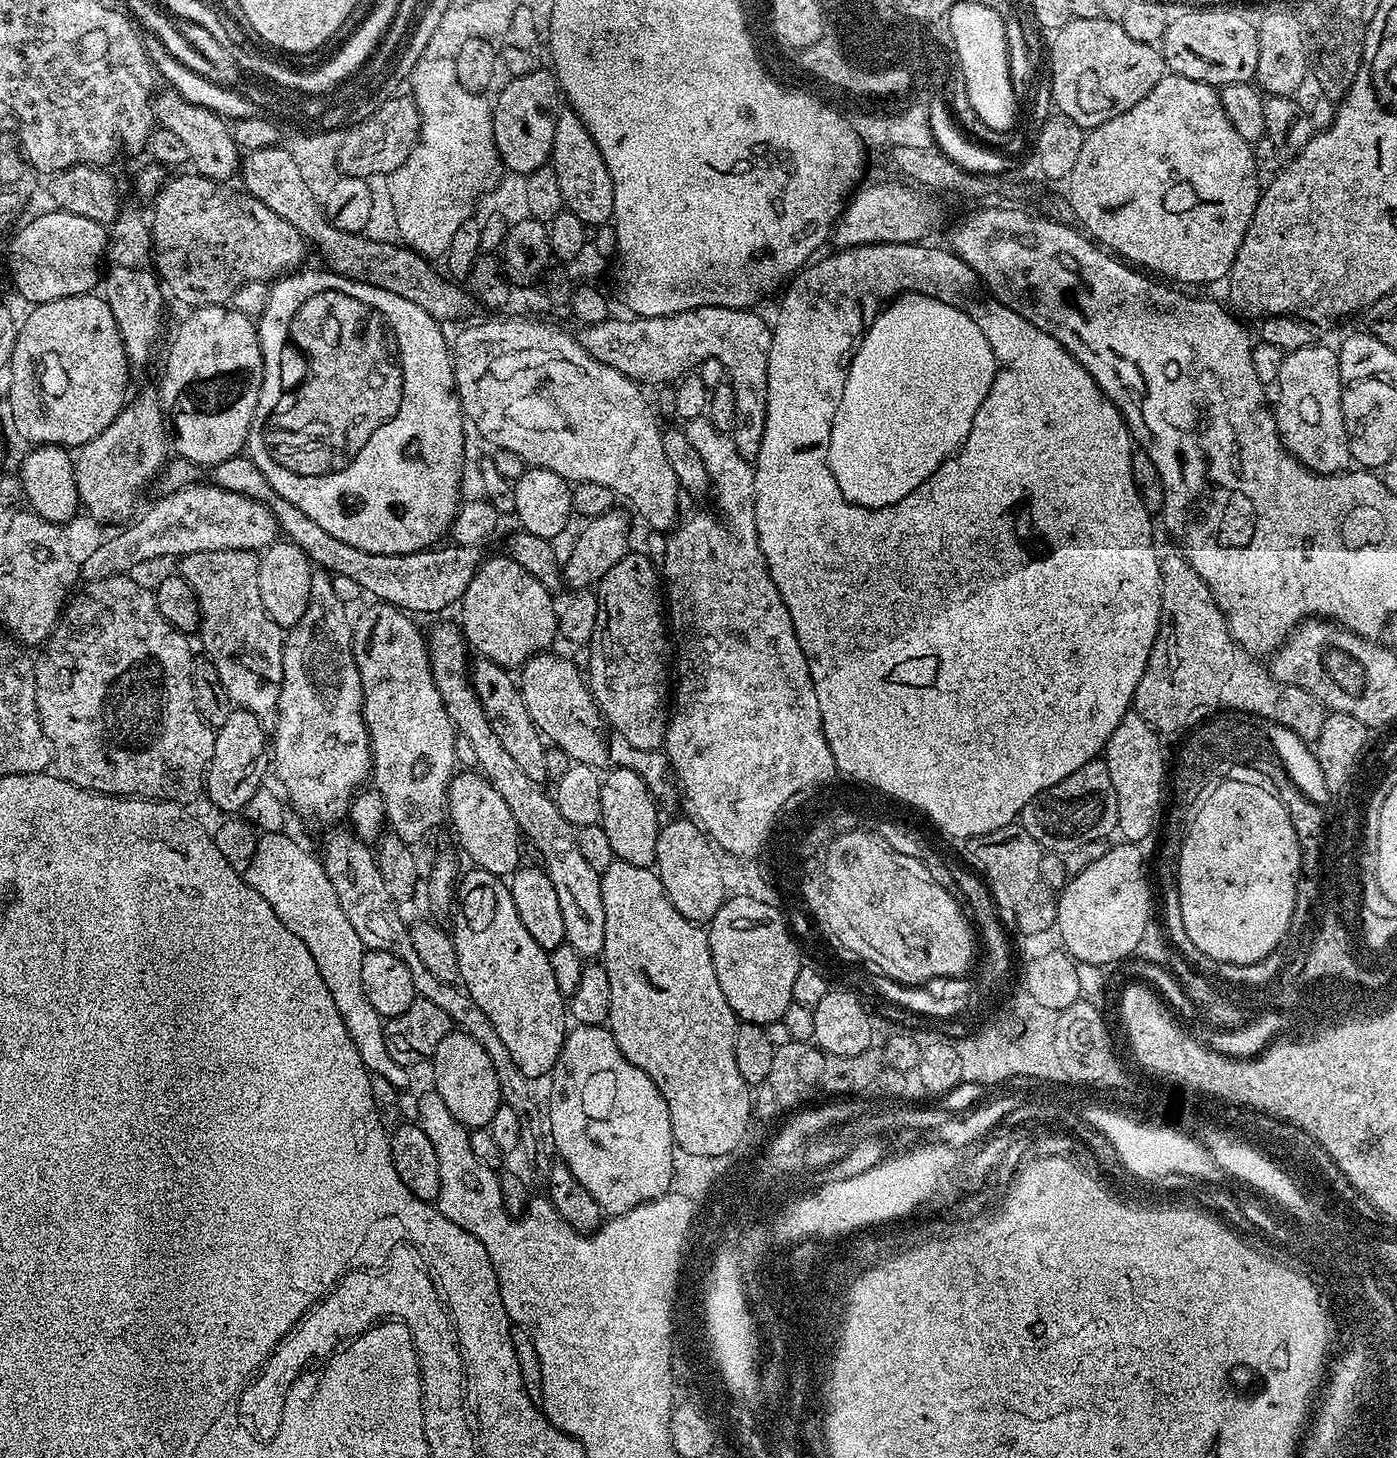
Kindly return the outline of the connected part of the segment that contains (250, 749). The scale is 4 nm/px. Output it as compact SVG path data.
M244 708L229 711L226 722L215 729L214 754L208 763L204 777L204 788L208 800L224 814L236 814L247 809L250 798L265 783L264 771L269 771L270 760L266 755L270 740L266 735L265 725L254 714Z

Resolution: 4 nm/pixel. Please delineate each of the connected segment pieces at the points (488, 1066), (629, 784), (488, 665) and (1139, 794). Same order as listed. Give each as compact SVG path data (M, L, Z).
M453 1030L449 1036L438 1042L436 1053L430 1057L432 1076L436 1079L434 1090L446 1102L446 1110L458 1118L465 1128L487 1128L490 1118L494 1118L494 1110L502 1103L498 1090L498 1078L494 1074L494 1066L490 1057L474 1038L470 1038L459 1030Z
M613 767L602 776L602 810L600 822L602 830L606 830L606 838L610 842L610 850L614 850L616 859L630 862L630 866L652 868L656 862L658 834L662 827L662 819L656 813L658 800L647 788L646 782L634 770L626 767Z
M480 658L471 665L470 683L480 699L486 718L491 721L494 734L498 734L498 742L506 746L506 754L510 754L510 758L518 762L518 766L529 778L537 782L543 781L546 777L546 740L531 720L520 685L514 679L513 673L494 662Z
M1130 710L1122 722L1118 722L1114 734L1110 734L1102 753L1110 770L1110 782L1114 782L1114 794L1118 798L1116 827L1119 835L1124 835L1121 837L1128 842L1144 842L1162 824L1162 813L1166 808L1166 764L1164 768L1160 740L1162 741L1161 733L1152 728L1146 718Z

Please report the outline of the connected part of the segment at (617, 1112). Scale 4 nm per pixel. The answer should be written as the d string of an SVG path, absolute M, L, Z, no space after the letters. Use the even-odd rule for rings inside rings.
M576 1024L565 1035L564 1045L558 1054L558 1062L552 1067L550 1081L552 1092L548 1098L548 1125L552 1131L552 1147L562 1163L590 1190L594 1202L598 1202L601 1213L609 1217L621 1216L640 1204L656 1200L673 1187L672 1152L674 1141L670 1126L670 1110L666 1098L618 1050L607 1027L599 1024Z

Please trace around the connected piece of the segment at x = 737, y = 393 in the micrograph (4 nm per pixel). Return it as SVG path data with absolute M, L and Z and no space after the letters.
M706 306L691 308L669 316L641 316L615 320L609 318L597 324L585 324L578 332L582 350L590 354L598 362L606 366L614 366L622 374L636 381L641 386L648 384L668 384L687 376L699 366L703 360L717 360L728 371L736 405L734 406L734 426L730 433L734 446L742 458L755 461L758 450L762 446L762 430L766 426L766 386L768 385L768 355L772 341L772 329L769 321L759 316L759 311L746 308L723 308L722 306Z

